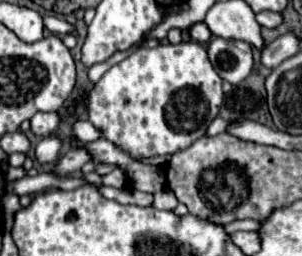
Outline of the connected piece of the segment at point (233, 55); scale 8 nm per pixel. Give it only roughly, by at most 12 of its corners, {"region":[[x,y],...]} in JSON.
{"region":[[211,37],[209,63],[231,85],[253,69],[251,45]]}

